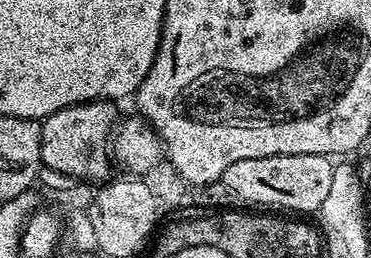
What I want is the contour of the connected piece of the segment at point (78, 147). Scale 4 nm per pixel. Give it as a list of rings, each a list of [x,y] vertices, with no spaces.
[[[94,99],[91,103],[65,107],[41,120],[43,168],[59,175],[70,175],[76,181],[87,179],[97,184],[109,180],[112,175],[112,136],[119,118],[114,107],[117,106],[109,99]]]

